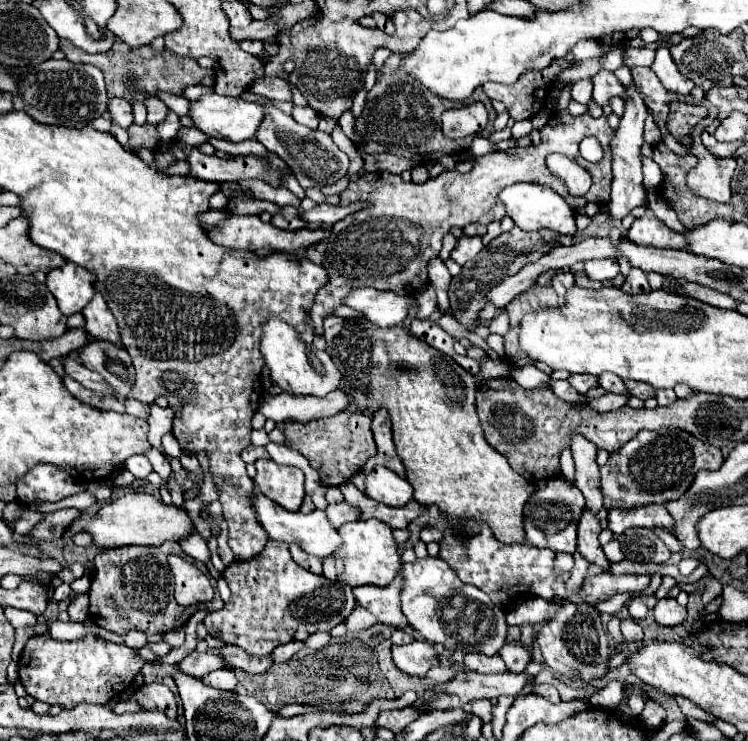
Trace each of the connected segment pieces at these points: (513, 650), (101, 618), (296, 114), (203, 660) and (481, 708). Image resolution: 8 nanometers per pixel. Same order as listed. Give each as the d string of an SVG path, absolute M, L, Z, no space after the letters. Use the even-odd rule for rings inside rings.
M521 643L505 645L499 655L504 660L507 671L515 674L523 672L531 661L529 651Z
M167 541L159 547L117 547L101 551L95 557L95 575L91 579L91 619L99 627L125 635L127 631L143 631L143 633L167 633L171 629L183 627L189 617L195 613L191 607L179 607L173 597L173 575L167 565L169 555L185 557L179 543ZM111 597L115 603L119 603L127 619L121 619L117 611L113 609Z
M293 107L293 119L297 121L297 123L301 123L301 125L305 125L305 127L317 127L317 123L319 123L319 115L313 111L313 109L309 109L309 107Z
M195 651L195 653L187 655L177 667L183 669L183 673L189 673L195 679L201 679L201 677L205 677L207 673L211 673L215 669L223 669L225 663L217 653L199 653L199 651Z
M479 699L479 701L471 703L471 707L473 707L473 713L481 717L483 723L491 723L491 719L493 719L493 705L491 705L491 701Z

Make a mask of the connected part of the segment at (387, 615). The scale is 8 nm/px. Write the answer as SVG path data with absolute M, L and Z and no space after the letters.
M399 573L387 587L363 585L363 587L355 587L353 595L357 605L371 611L379 623L399 627L399 625L407 625L407 619L401 611L401 601L399 601L401 587L403 587L403 577Z

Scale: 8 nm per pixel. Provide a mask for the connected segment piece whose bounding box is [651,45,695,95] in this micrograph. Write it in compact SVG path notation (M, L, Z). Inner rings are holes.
M659 45L657 51L655 51L655 61L651 65L651 69L655 71L655 75L659 77L659 81L665 85L667 91L673 91L673 93L679 93L679 95L689 95L691 89L695 87L695 83L687 77L683 77L677 69L677 65L673 63L671 59L671 53L669 53L669 47L665 45Z

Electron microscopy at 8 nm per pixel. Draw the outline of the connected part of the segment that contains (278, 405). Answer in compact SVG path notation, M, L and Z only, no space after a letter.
M335 389L325 397L293 397L287 393L265 397L261 401L259 411L273 421L311 421L321 417L333 417L335 413L343 413L349 407L349 397L345 391Z

